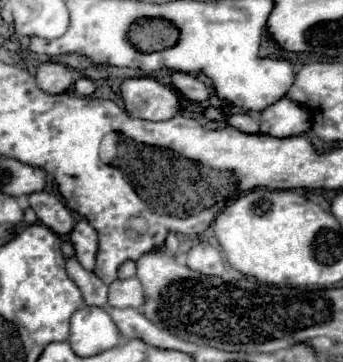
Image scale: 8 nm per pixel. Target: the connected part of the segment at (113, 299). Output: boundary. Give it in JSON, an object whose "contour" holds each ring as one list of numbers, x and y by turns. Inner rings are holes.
{"contour":[[138,278,114,280,108,286,108,302,118,308,142,308,142,284]]}

